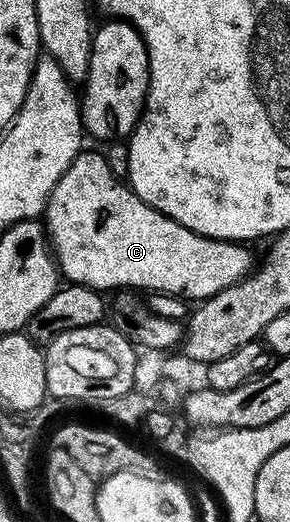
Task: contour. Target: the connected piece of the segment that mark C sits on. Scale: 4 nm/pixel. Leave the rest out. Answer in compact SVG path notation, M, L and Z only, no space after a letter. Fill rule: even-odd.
M84 149L52 189L45 210L45 230L60 276L67 283L94 287L100 293L138 289L202 301L240 283L252 270L251 255L242 242L210 239L185 229L185 225L141 201L120 179L105 156Z

